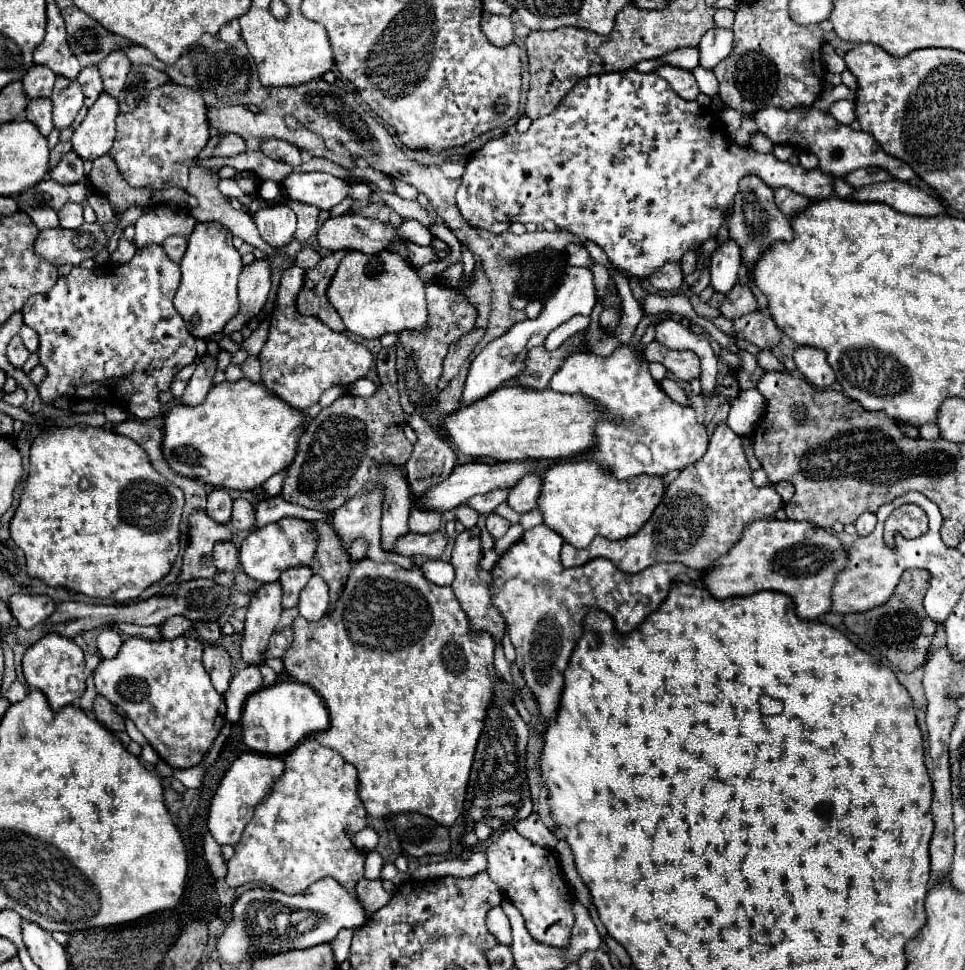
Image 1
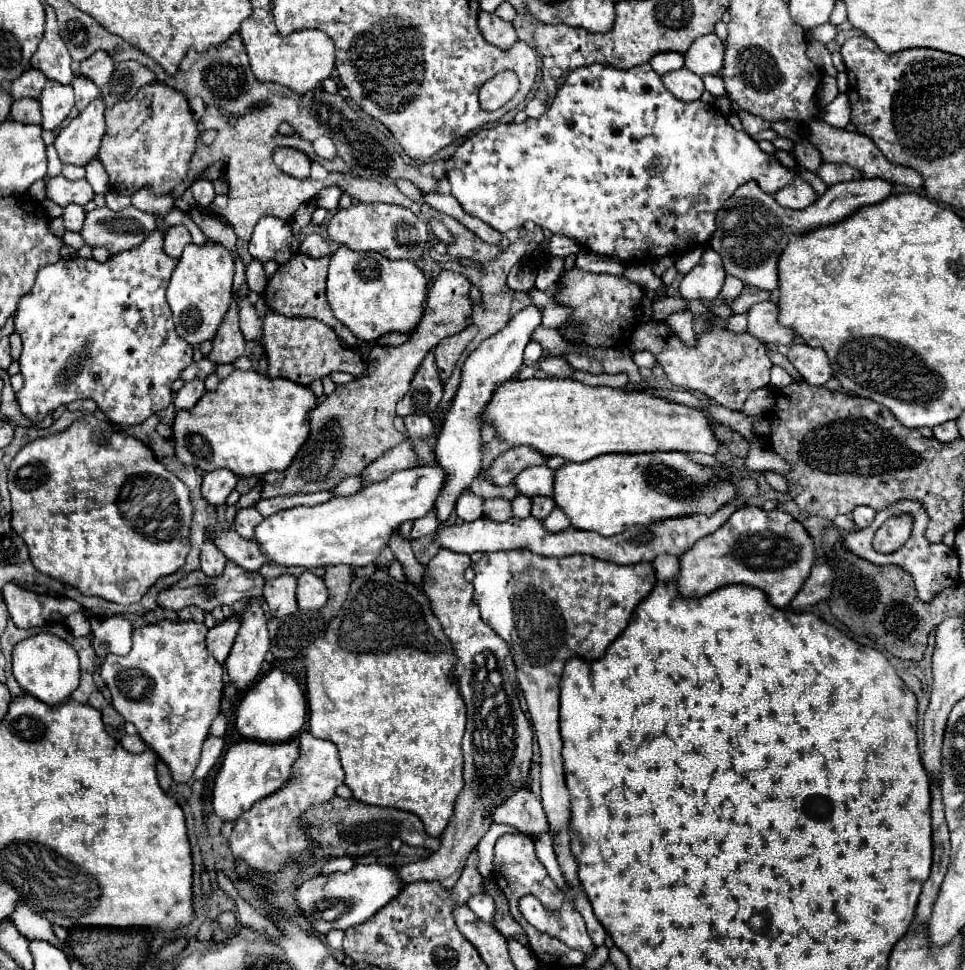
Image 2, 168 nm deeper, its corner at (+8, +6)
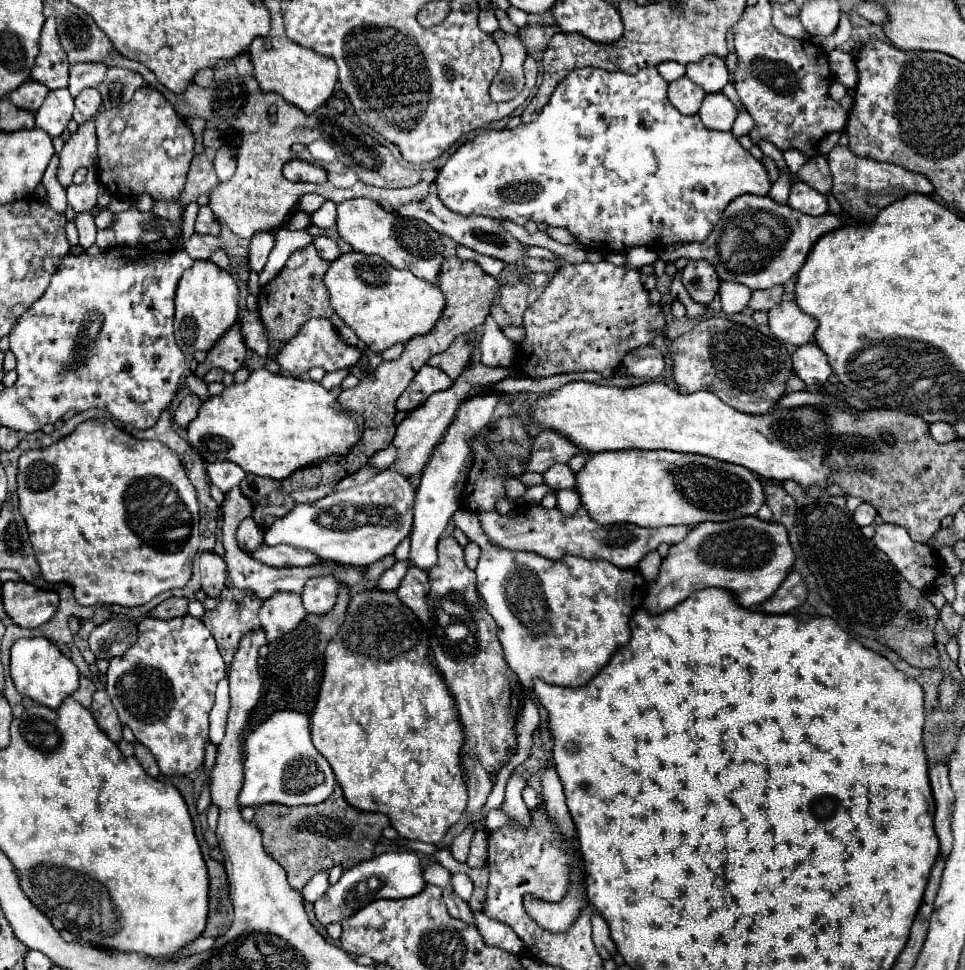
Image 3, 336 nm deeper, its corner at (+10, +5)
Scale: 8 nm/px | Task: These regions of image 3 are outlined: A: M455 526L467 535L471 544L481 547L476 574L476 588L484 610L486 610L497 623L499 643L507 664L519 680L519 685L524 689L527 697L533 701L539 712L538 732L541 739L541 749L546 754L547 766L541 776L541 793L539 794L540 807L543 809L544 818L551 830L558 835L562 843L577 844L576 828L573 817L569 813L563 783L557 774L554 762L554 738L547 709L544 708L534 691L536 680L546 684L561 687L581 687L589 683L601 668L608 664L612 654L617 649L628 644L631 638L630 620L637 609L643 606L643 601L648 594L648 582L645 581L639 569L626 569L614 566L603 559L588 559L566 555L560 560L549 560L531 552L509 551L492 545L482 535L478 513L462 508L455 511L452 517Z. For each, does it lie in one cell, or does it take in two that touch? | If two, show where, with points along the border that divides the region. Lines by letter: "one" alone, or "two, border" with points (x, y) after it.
A: one

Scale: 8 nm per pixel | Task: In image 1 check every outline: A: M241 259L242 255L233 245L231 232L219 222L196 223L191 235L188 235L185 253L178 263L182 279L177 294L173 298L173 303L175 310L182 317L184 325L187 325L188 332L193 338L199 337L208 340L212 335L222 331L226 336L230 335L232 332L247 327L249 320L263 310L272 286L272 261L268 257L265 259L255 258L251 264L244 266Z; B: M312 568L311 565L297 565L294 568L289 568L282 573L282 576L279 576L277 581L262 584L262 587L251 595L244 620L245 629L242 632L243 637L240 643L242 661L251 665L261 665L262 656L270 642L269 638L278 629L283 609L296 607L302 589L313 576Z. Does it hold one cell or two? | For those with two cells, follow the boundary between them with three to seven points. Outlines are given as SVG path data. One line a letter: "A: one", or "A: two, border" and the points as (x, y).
A: two, border (243, 265), (237, 280), (239, 308), (224, 325), (224, 330)
B: two, border (278, 579), (281, 588), (281, 604), (284, 607)

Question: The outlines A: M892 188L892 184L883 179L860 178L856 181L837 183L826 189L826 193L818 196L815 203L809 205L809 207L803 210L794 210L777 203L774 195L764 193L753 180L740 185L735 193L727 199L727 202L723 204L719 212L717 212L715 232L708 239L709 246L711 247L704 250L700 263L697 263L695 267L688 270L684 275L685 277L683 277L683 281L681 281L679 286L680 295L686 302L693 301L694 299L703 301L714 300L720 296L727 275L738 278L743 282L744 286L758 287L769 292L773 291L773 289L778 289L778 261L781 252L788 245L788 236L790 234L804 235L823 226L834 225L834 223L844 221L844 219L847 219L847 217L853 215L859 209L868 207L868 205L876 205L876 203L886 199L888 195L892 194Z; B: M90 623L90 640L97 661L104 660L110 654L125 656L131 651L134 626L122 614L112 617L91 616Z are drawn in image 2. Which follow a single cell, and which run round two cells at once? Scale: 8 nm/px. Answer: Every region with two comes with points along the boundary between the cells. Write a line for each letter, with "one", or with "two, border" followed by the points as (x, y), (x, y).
A: two, border (710, 247), (719, 256), (726, 275)
B: one

